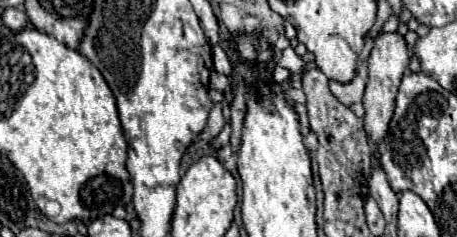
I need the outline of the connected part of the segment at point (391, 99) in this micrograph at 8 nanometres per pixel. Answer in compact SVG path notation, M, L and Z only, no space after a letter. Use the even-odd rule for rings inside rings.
M385 33L375 41L375 47L369 55L369 81L365 87L365 95L363 95L363 107L365 107L365 131L367 137L379 145L381 139L387 135L389 129L389 121L393 117L395 111L395 97L397 97L397 89L405 71L405 65L409 65L409 55L407 55L407 43L401 35L397 33Z

